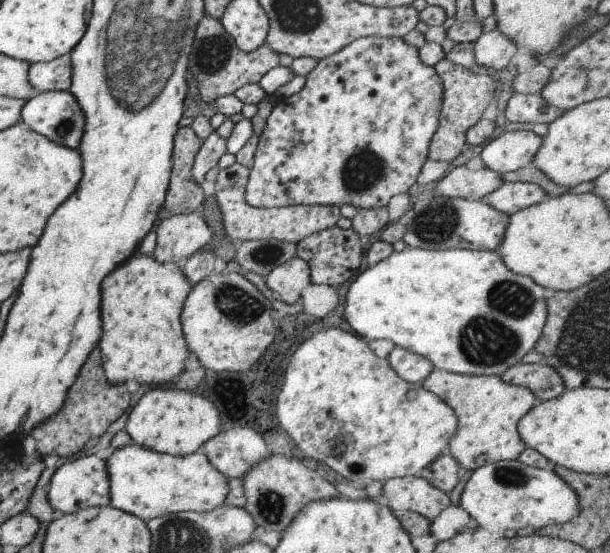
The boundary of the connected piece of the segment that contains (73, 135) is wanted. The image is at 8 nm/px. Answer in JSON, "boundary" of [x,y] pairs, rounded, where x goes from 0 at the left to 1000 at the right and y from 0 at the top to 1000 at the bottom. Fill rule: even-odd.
{"boundary":[[[111,163],[61,168],[34,190],[31,221],[87,257],[97,257],[110,268],[126,268],[133,253],[133,231],[136,231],[134,199],[130,199],[126,188],[128,184]]]}

